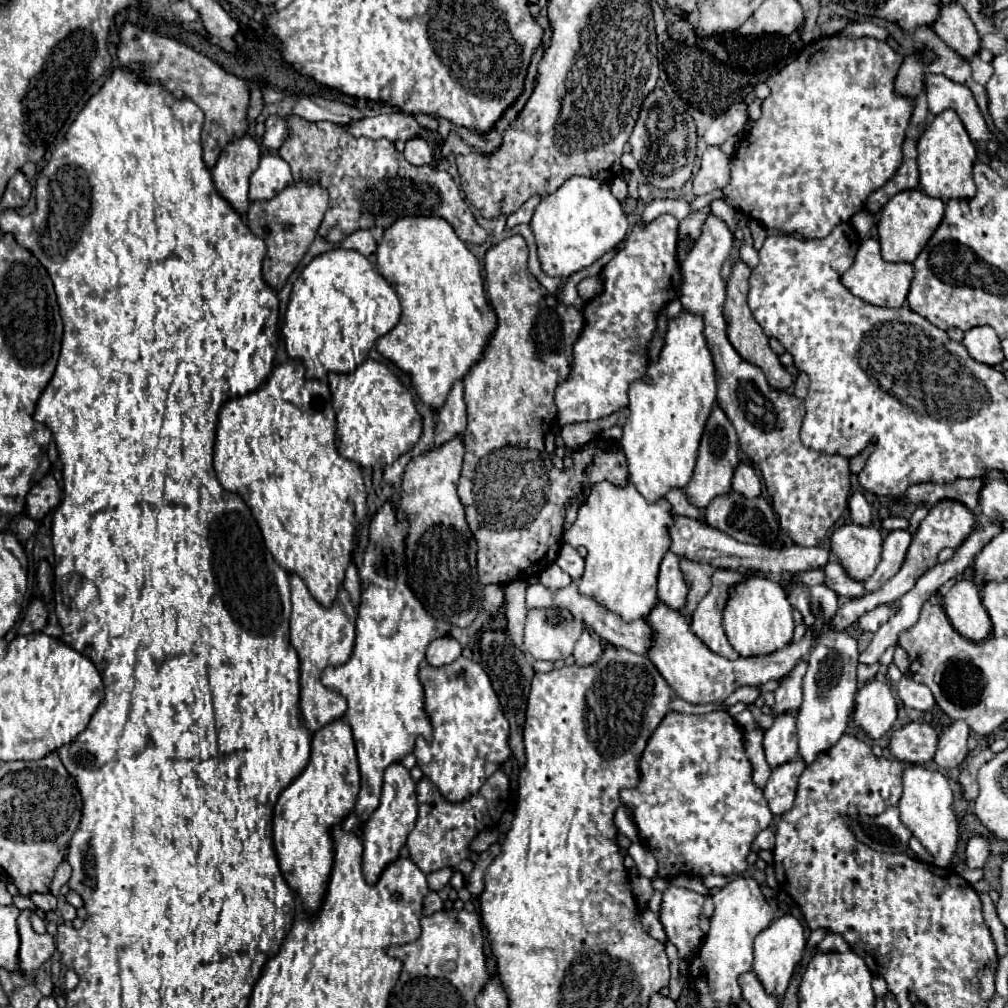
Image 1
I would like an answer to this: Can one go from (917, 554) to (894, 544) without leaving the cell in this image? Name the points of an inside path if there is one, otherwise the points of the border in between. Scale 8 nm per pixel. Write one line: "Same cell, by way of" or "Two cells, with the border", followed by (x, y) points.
Two cells, with the border (868, 593), (879, 590), (887, 580), (890, 580), (899, 572), (905, 561), (907, 550), (911, 545), (912, 535)

